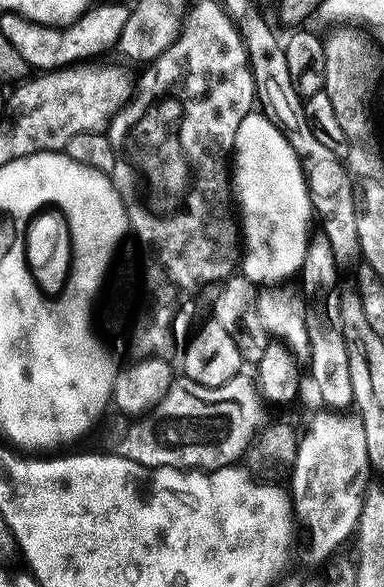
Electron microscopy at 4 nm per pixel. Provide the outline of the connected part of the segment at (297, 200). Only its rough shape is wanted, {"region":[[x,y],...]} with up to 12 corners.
{"region":[[244,115],[232,197],[240,273],[301,274],[316,214],[296,151]]}

